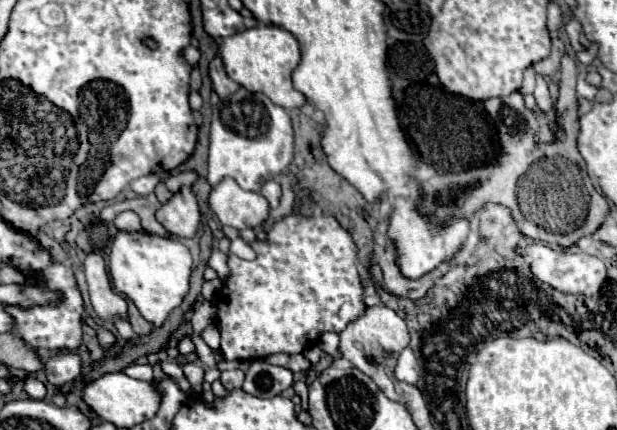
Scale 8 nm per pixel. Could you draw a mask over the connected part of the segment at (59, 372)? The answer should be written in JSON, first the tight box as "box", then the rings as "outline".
{"box":[45,352,81,388],"outline":[[[65,352],[45,362],[45,376],[47,382],[55,388],[73,382],[81,374],[81,358],[75,352]]]}

